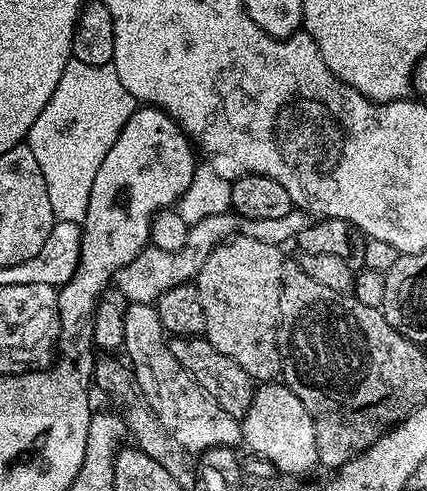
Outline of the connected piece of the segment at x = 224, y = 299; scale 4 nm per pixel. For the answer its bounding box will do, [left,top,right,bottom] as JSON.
[193,236,285,384]

